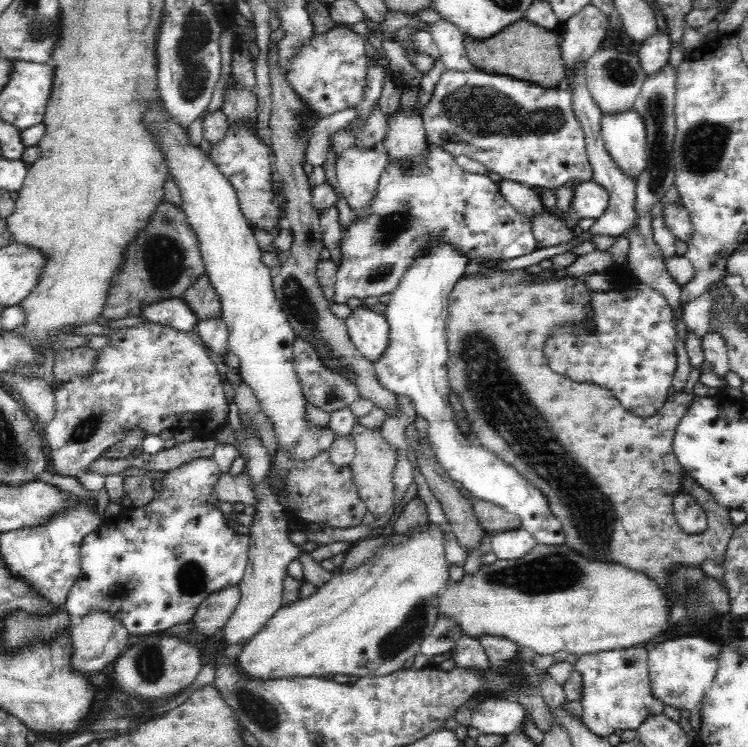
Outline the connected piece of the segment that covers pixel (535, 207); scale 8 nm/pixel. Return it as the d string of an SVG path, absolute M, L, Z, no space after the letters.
M502 179L499 187L501 195L504 196L506 202L530 220L548 210L542 203L542 195L534 192L532 187L507 179Z

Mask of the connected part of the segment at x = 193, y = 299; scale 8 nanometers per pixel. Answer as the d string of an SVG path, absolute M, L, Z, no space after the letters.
M207 274L202 275L180 296L198 320L222 319L221 300Z

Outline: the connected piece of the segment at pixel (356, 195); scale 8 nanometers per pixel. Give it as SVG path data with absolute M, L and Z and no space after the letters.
M380 143L373 149L350 148L336 160L341 199L345 200L353 215L360 216L373 199L381 173L390 163L388 153Z

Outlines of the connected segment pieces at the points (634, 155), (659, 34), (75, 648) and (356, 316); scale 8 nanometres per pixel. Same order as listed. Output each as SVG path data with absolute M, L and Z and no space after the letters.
M634 109L606 113L601 120L601 136L616 167L636 183L648 164L643 118Z
M658 27L656 32L648 38L644 38L638 49L639 63L648 75L658 74L664 64L668 63L671 46L668 35Z
M92 612L92 614L84 616L73 625L70 635L72 646L71 667L84 676L102 672L106 666L115 663L116 656L120 656L120 652L124 652L124 648L128 646L128 636L131 636L118 620L104 612Z
M370 306L354 309L345 320L349 337L366 361L380 360L389 343L389 324Z

